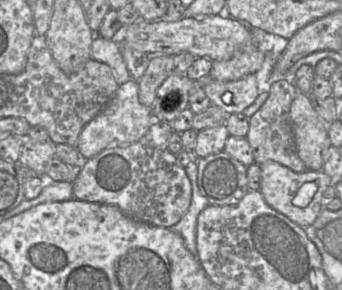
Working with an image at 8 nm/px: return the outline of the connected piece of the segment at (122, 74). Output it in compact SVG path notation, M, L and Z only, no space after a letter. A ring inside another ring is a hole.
M95 35L92 39L90 57L107 64L113 70L114 78L118 85L122 85L132 79L123 60L120 45L116 40L105 39Z

